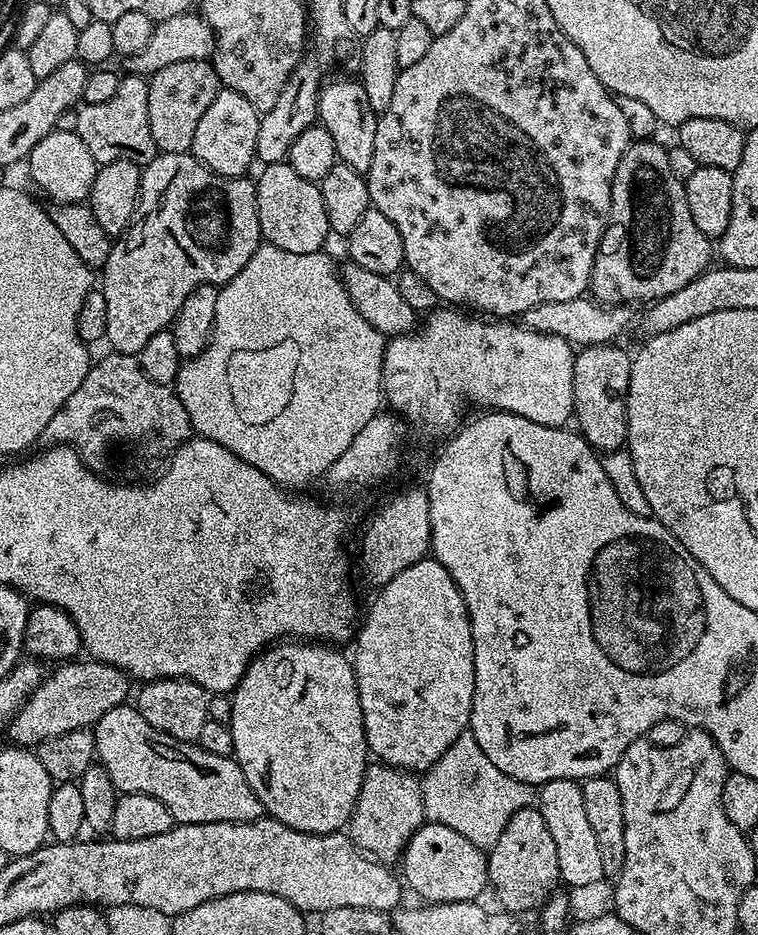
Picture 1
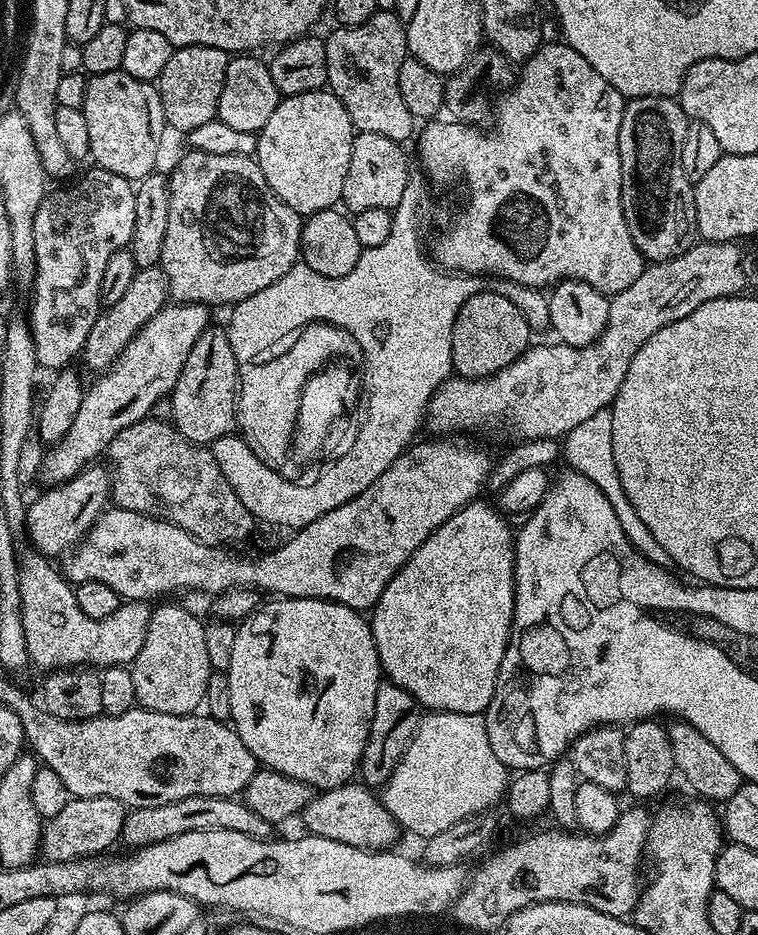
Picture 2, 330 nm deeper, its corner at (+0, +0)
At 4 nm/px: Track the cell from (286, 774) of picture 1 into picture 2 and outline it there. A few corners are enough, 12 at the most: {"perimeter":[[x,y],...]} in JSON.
{"perimeter":[[272,598],[236,628],[231,727],[317,790],[357,775],[371,623]]}

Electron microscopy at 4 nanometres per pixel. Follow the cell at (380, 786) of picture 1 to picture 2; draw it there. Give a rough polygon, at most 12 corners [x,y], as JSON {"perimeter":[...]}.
{"perimeter":[[387,679],[374,694],[365,785],[383,786],[421,719],[410,693]]}

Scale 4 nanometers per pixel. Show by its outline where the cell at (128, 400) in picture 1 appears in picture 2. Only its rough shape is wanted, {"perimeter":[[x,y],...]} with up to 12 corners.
{"perimeter":[[169,421],[109,442],[115,507],[211,548],[254,517],[211,447]]}

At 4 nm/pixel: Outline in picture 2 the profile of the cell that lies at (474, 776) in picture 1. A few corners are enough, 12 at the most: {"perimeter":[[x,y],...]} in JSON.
{"perimeter":[[429,711],[382,786],[427,838],[495,809],[483,715]]}

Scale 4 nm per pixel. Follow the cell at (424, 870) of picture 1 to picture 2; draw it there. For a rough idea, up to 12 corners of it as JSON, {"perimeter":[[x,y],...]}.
{"perimeter":[[371,787],[325,788],[306,806],[309,833],[367,852],[398,825]]}

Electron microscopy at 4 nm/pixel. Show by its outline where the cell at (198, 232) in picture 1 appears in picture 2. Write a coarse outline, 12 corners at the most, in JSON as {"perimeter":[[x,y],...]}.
{"perimeter":[[250,156],[168,176],[159,268],[235,306],[301,259],[300,213]]}

